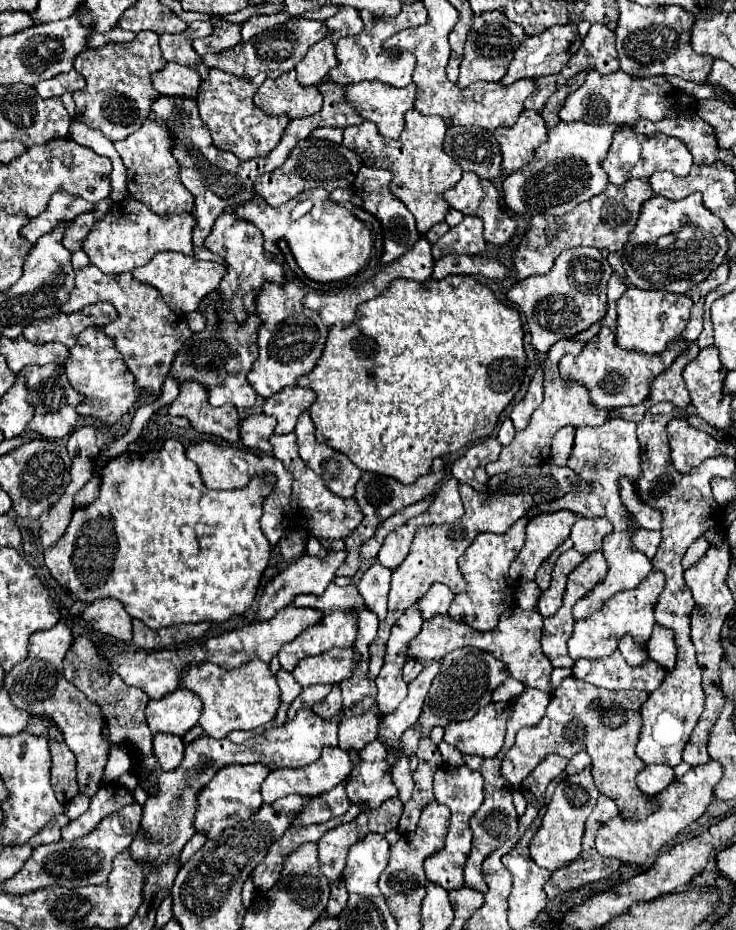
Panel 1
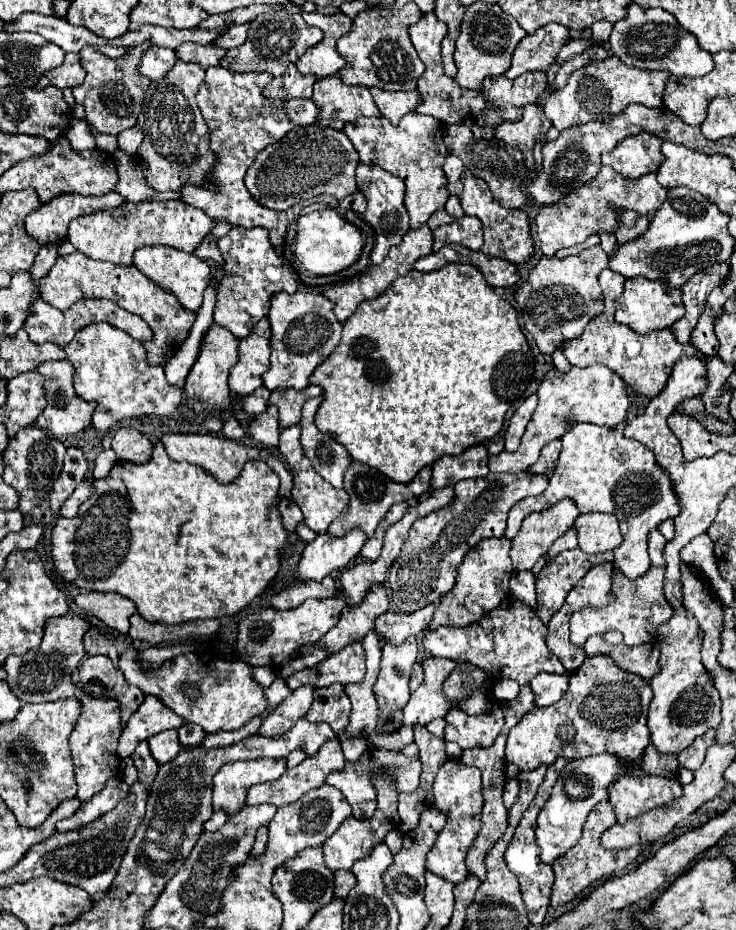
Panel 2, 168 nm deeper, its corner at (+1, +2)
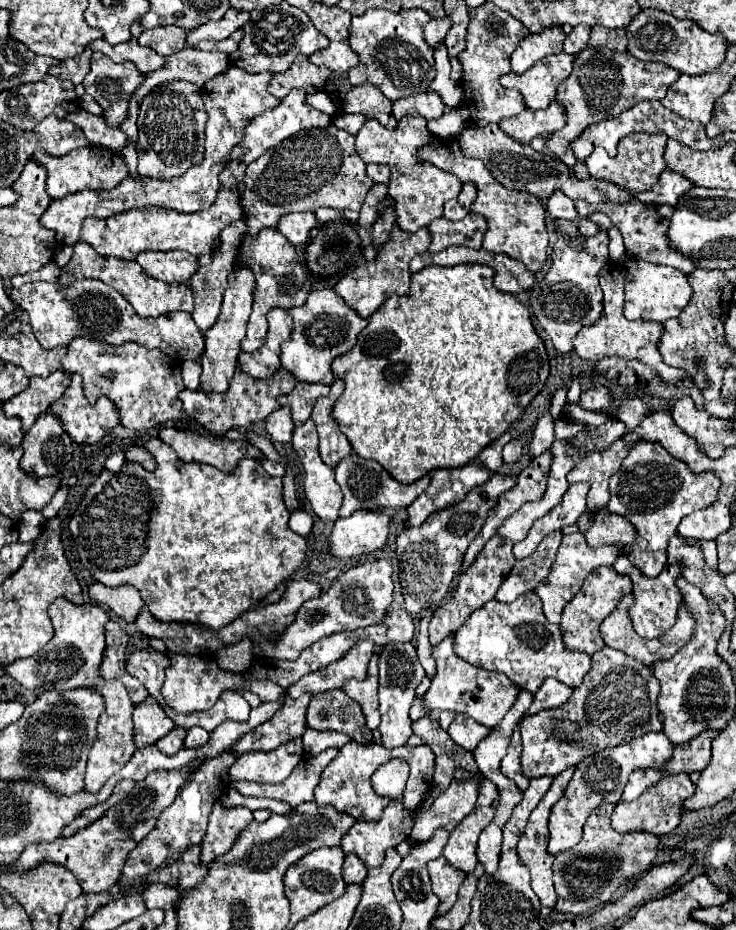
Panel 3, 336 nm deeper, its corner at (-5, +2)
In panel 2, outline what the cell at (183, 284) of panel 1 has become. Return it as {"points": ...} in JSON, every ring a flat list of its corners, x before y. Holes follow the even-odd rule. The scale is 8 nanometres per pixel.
{"points":[[143,246,143,248,135,250,133,264,145,276,149,276,155,284,159,284,161,288,173,292,187,310,193,310,193,312,199,310,199,306,203,302,203,292,211,282,211,268,209,268,207,262,197,260,195,254,173,250,169,246]]}

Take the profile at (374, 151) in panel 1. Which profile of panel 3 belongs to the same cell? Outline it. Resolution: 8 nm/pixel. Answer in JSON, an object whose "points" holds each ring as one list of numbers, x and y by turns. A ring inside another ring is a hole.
{"points":[[407,116,399,120,397,128,387,130,377,120,367,120,363,128,357,132,355,148,365,164,387,164,391,168,389,196,395,200,399,228,405,232,417,232,419,228,431,224,433,220,443,216,443,204,451,198,457,198,461,192,461,182,449,172,433,166,431,162,419,160,419,148,431,144,435,138,427,130,427,120,421,116]]}

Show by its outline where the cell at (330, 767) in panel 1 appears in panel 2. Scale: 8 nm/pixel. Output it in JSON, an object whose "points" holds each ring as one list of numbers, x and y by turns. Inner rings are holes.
{"points":[[333,738,333,740,325,742,325,744,319,748,317,756,305,758,299,766,287,770,279,780,275,780,275,782,265,782,265,784,255,784,253,788,249,788,249,792,247,792,247,804,253,806,253,804,263,804,263,802,267,802,267,804,273,804,273,806,277,806,277,808,279,808,279,806,285,806,285,804,291,804,293,800,299,800,305,792,323,786,323,784,325,784,325,776,331,774,331,772,335,772,335,770,341,770,343,766,345,766,345,758,343,758,343,752,341,752,341,744,339,744,337,738]]}

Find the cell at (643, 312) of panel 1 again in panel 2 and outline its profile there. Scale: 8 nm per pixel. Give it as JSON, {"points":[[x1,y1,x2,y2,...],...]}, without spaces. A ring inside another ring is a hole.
{"points":[[643,276,627,278,623,286,623,294,615,300,615,320,619,324,625,324,633,328,639,334,649,334,653,330,663,330,675,324,683,314,683,302,681,302,681,288,673,288,665,284,663,280,649,280]]}

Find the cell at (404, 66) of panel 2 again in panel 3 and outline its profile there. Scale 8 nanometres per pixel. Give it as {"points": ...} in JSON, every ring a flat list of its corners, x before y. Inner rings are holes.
{"points":[[367,10,363,16,353,16,349,44,359,56,359,64,349,70,349,82,353,86,365,82,375,84,389,100,427,92,435,78,433,48,427,46,423,38,423,24,427,24,427,20,431,20,431,16,423,10,405,10,397,14,389,10]]}

